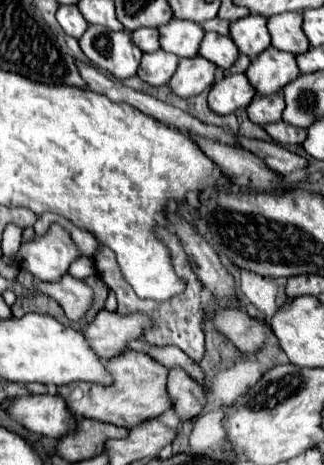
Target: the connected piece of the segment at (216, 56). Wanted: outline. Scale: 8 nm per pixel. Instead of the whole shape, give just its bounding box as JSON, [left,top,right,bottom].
[198,33,240,69]

